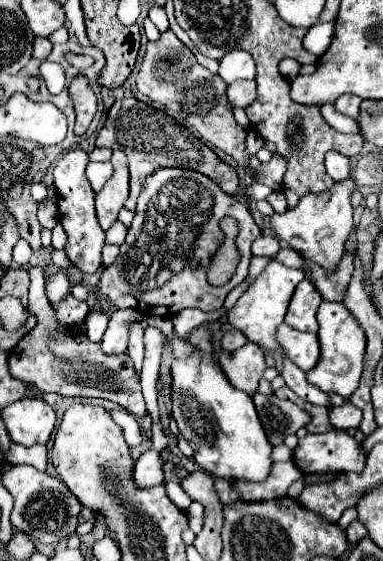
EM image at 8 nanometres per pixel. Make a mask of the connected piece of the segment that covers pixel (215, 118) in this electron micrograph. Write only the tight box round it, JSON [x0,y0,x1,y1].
[137,29,249,167]

